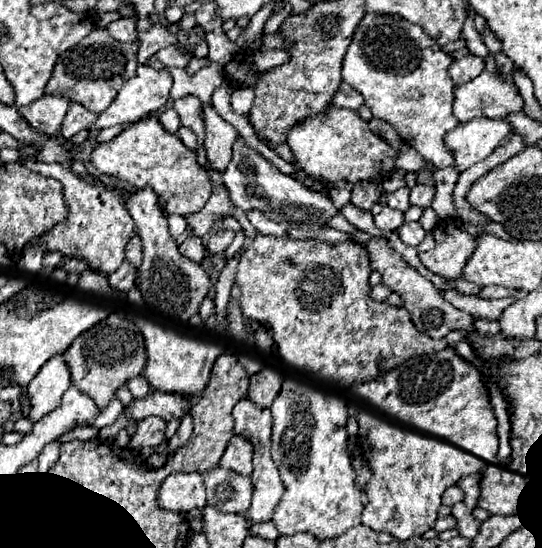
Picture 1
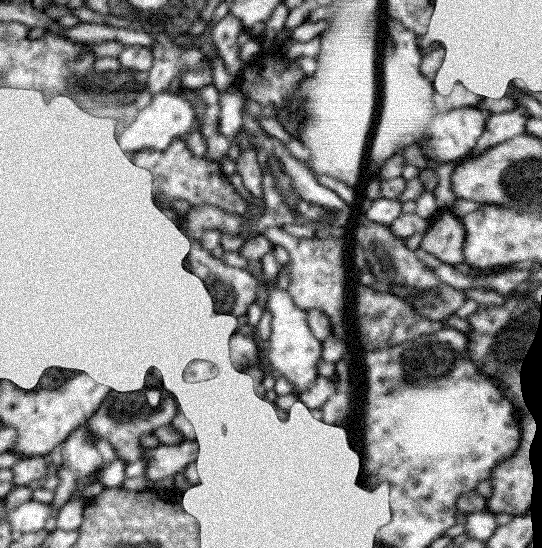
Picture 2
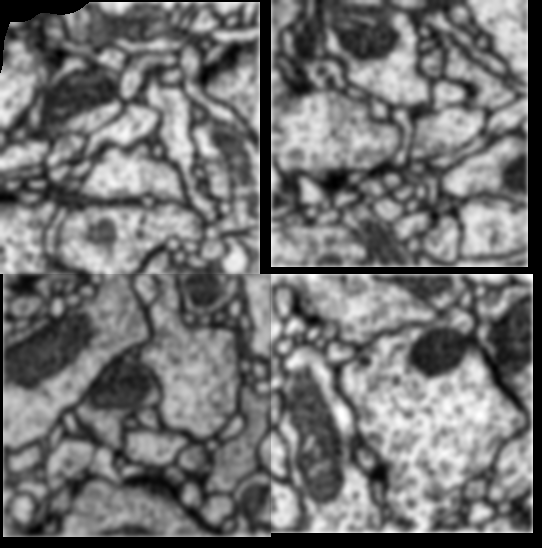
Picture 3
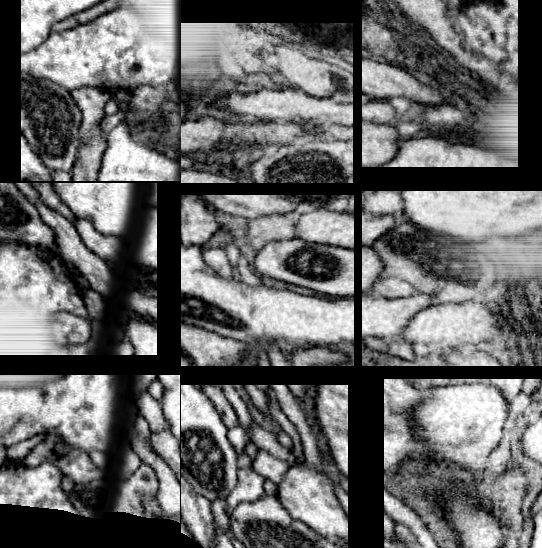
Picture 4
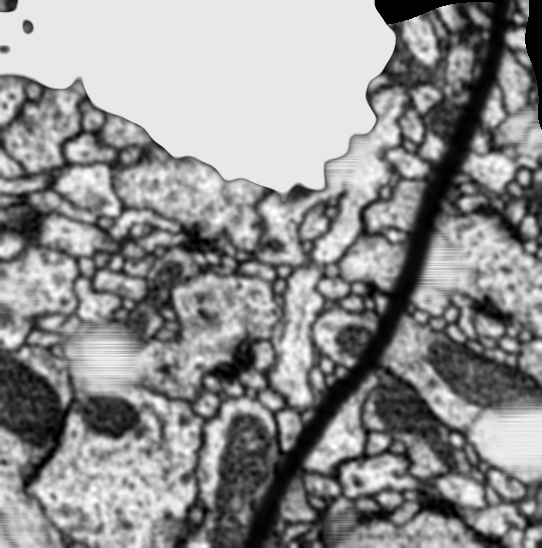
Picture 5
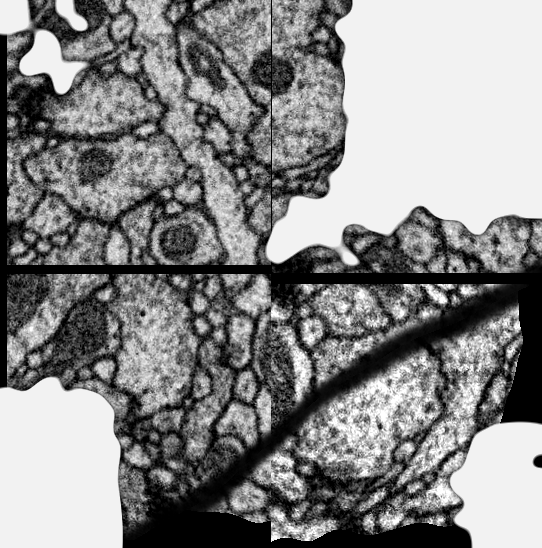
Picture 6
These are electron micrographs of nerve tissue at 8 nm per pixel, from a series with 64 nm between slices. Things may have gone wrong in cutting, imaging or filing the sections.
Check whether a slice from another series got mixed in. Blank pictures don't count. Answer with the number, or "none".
4

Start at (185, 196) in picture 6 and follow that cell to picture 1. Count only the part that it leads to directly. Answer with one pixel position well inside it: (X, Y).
(217, 243)

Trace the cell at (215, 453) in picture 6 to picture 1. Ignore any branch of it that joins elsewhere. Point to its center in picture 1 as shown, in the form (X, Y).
(229, 493)

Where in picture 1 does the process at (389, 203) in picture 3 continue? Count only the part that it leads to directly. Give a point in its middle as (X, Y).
(389, 220)

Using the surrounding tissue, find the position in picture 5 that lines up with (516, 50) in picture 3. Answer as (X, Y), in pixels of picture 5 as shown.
(0, 104)

